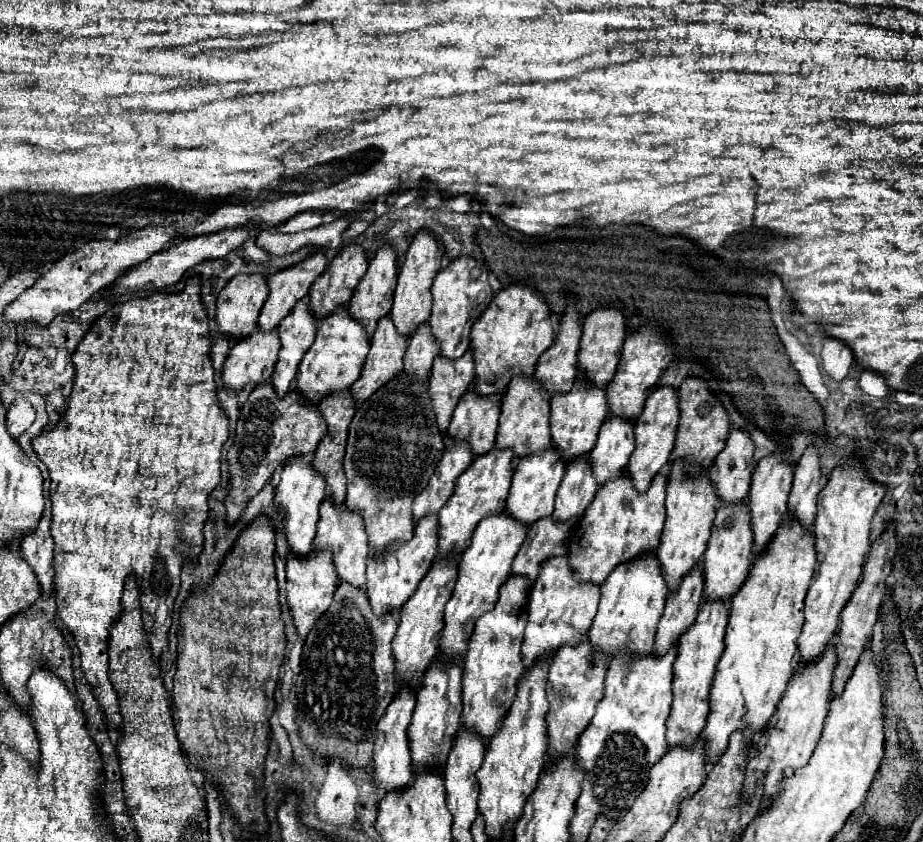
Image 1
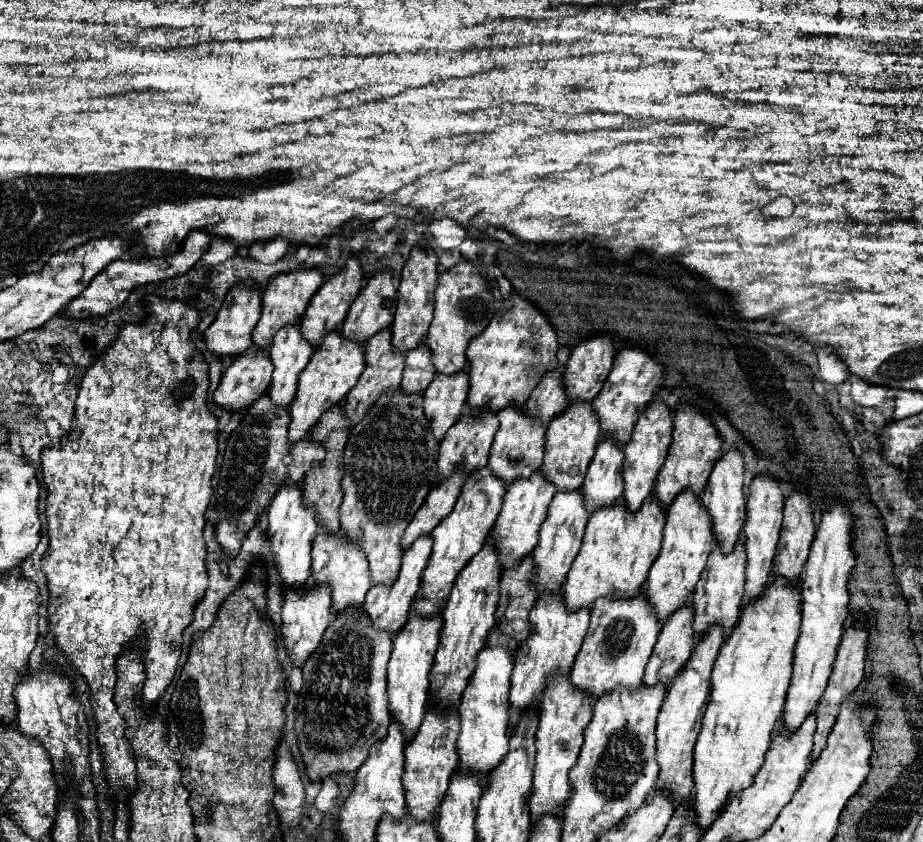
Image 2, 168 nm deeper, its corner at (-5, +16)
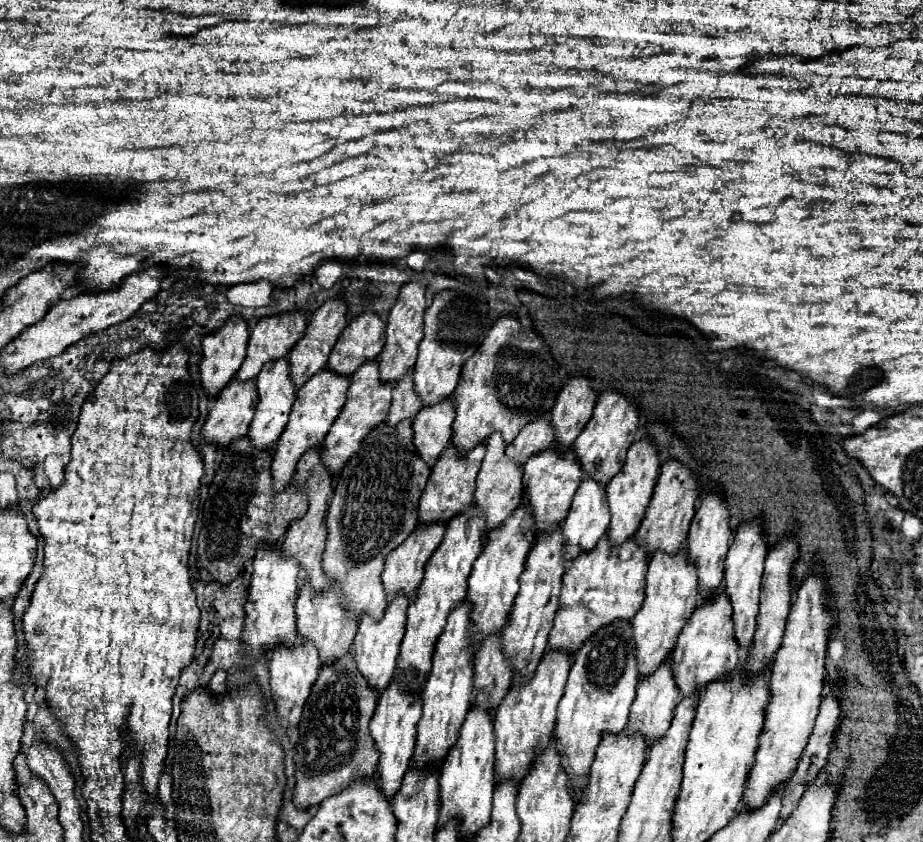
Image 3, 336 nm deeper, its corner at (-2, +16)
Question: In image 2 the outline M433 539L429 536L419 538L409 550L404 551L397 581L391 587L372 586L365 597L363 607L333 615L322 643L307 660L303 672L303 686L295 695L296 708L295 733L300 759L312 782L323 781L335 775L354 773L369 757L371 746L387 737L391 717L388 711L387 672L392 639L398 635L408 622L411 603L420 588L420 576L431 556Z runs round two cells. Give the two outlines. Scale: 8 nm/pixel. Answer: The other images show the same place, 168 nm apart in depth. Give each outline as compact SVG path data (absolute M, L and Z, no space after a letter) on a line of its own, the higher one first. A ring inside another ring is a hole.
M423 536L419 538L411 545L409 550L404 551L401 569L393 586L384 587L378 585L372 586L368 590L361 609L366 613L368 619L371 619L372 627L376 627L378 631L384 631L385 634L390 635L392 638L398 635L403 627L405 627L410 611L412 611L411 603L420 588L420 576L422 576L423 569L426 568L431 556L432 546L432 537Z
M362 609L344 611L342 615L333 615L332 621L330 622L329 628L327 628L322 643L319 644L317 650L311 654L310 660L307 660L303 672L303 686L299 695L295 695L294 702L296 708L296 719L295 719L295 733L297 735L297 747L300 753L300 759L303 761L305 771L309 780L312 782L323 781L325 778L335 775L346 775L354 773L361 767L365 759L369 757L371 746L378 743L378 740L382 740L387 737L388 729L391 722L391 717L388 711L388 698L387 698L387 672L388 663L390 660L390 654L393 650L392 637L385 634L384 631L378 631L376 627L372 627L371 619L368 619L366 613Z

